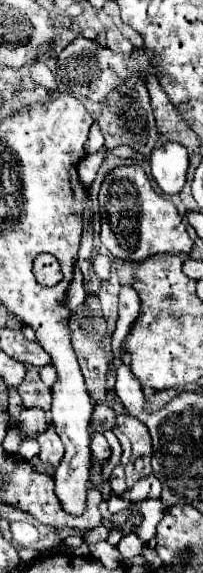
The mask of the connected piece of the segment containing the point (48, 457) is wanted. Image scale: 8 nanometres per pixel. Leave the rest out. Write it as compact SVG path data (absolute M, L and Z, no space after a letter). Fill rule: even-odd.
M53 426L45 432L45 434L41 434L41 438L37 440L39 444L41 444L41 452L39 452L39 460L45 464L45 466L53 466L53 468L57 468L59 466L59 462L61 462L61 458L63 458L63 442L61 442L61 438L57 436L57 432L53 430Z

